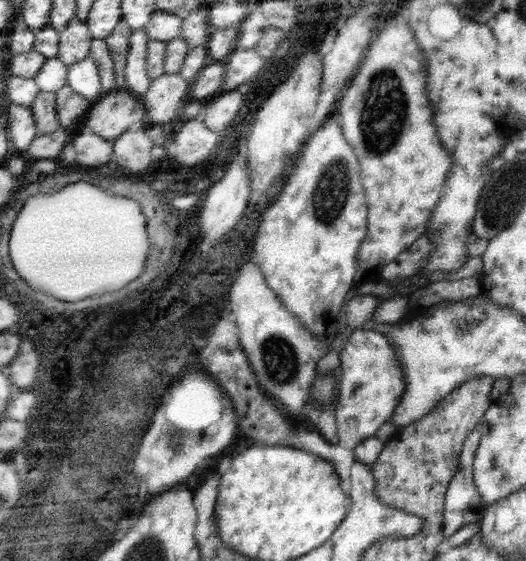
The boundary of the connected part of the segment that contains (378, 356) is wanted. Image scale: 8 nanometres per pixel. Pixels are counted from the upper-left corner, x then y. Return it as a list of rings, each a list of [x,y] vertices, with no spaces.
[[[369,327],[354,330],[339,355],[342,373],[335,417],[339,445],[349,451],[367,437],[375,436],[378,429],[388,423],[406,391],[405,375],[395,352],[397,349],[387,337]]]

